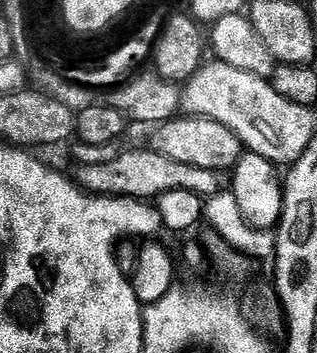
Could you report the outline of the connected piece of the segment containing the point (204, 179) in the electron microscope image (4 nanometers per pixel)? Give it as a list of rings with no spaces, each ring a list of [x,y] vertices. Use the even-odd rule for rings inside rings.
[[[149,149],[143,151],[119,150],[112,161],[104,161],[100,165],[88,165],[81,168],[80,186],[92,195],[116,195],[127,199],[143,201],[157,200],[159,195],[172,190],[187,190],[203,197],[217,195],[220,190],[219,172],[208,169],[196,169],[196,165],[180,165],[180,161],[171,161],[168,157],[160,157],[160,153]]]

